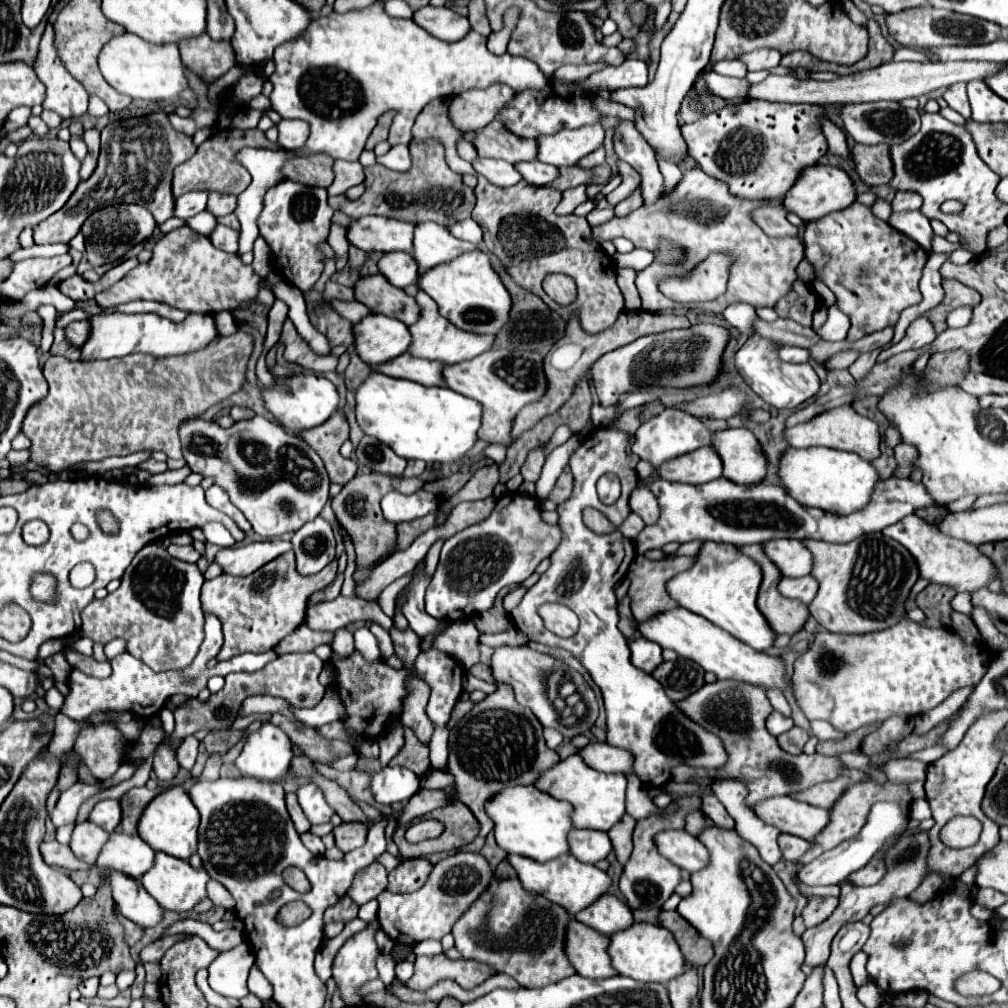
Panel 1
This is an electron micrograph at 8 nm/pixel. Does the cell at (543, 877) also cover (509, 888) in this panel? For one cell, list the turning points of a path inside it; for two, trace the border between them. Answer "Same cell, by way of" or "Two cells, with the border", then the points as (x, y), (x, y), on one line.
Two cells, with the border (517, 878), (519, 878), (523, 889), (538, 893), (549, 901), (555, 902), (563, 907), (563, 909), (566, 909), (567, 913), (570, 913), (573, 917)

